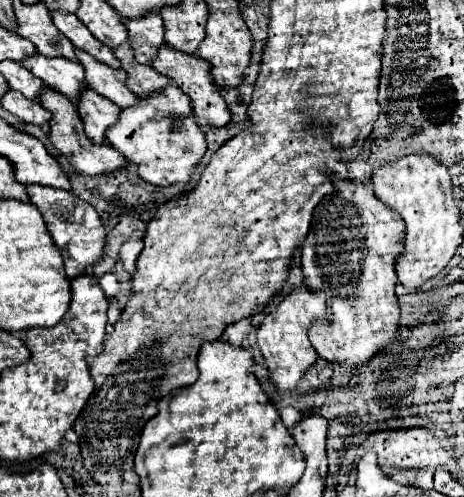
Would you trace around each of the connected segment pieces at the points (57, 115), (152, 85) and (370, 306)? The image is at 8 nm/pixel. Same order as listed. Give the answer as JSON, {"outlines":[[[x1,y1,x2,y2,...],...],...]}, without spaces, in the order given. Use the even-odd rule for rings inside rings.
{"outlines":[[[44,85,42,93,38,97,38,103,52,113,52,119,50,119,50,141,52,141,52,145,60,153,64,153,66,159,70,161,70,165,80,169,80,173,84,173,84,175,100,175,100,173,110,173,110,171,122,169,122,165,126,165,124,155,118,153,112,145,106,145,106,143,96,145,86,137,84,125,82,125,82,121,80,121,80,117,76,113,76,107,68,97,62,97,62,93,56,93,52,87]],[[122,43,120,47,112,49,112,53,116,55,116,59,122,63,122,69,128,73,128,83,126,87,136,93,138,97,146,97,150,93,154,93,156,89,162,89,164,85,170,83,168,77,156,73,150,65,140,65,134,57,132,57,132,49,128,43]],[[330,175,334,193,314,209,310,231,302,243,304,283,326,293,326,319,314,319,310,341,316,353,346,367,372,359,398,337,398,299,394,293,396,255,404,249,404,219,384,205,364,183]]]}

